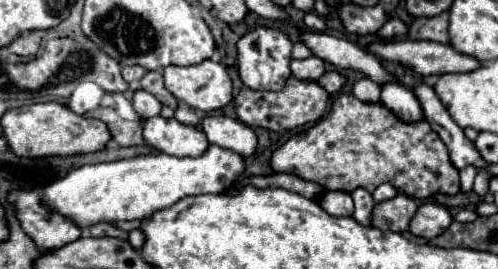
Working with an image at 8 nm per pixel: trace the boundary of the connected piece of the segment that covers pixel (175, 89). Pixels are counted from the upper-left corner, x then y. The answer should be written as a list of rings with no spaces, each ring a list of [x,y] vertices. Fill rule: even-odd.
[[[202,61],[200,65],[190,65],[190,67],[176,67],[170,65],[164,69],[164,83],[166,89],[182,103],[186,103],[188,107],[196,109],[196,111],[204,111],[210,113],[214,109],[222,109],[232,101],[232,81],[230,75],[226,73],[226,69],[220,63],[214,61]]]

